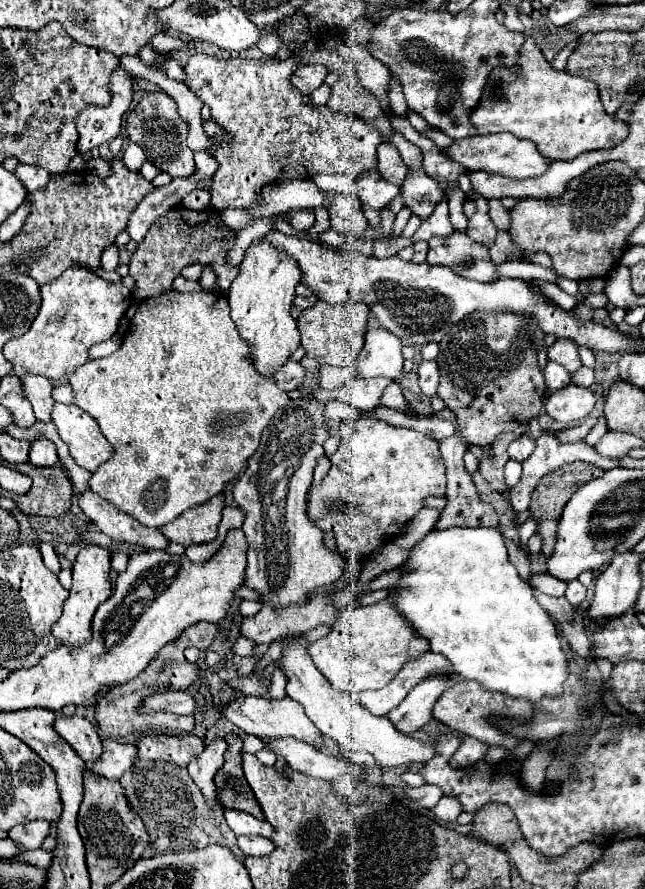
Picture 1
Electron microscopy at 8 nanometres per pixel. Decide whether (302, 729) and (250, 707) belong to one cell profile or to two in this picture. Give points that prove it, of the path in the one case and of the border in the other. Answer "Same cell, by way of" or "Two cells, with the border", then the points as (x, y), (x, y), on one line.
Same cell, by way of (276, 718)

